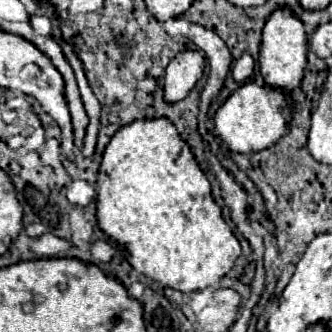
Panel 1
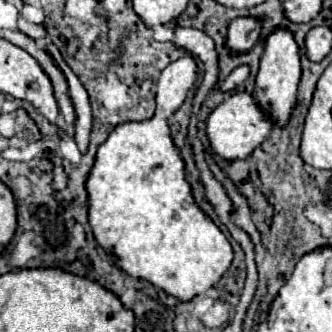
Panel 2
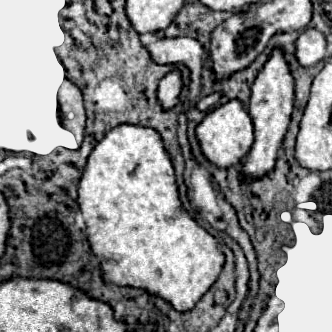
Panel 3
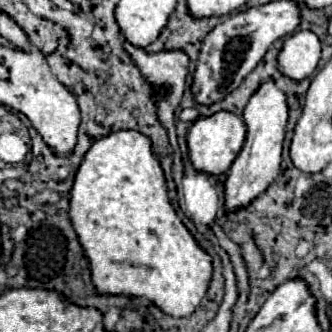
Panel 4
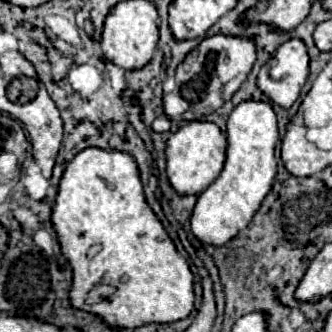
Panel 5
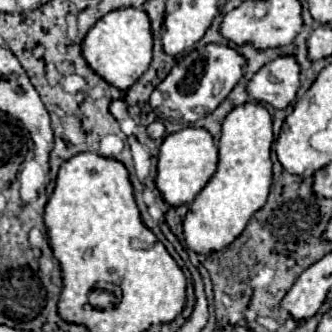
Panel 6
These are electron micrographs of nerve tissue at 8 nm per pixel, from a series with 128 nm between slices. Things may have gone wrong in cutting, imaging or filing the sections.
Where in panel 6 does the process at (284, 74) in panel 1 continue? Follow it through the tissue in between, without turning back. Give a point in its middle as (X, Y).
(241, 186)

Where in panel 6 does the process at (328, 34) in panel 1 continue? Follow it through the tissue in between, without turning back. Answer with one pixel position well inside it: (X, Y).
(278, 82)

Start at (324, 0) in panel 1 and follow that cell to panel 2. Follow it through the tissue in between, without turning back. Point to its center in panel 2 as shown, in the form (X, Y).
(303, 1)

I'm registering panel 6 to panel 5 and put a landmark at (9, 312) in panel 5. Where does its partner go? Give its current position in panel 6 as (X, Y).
(9, 312)

